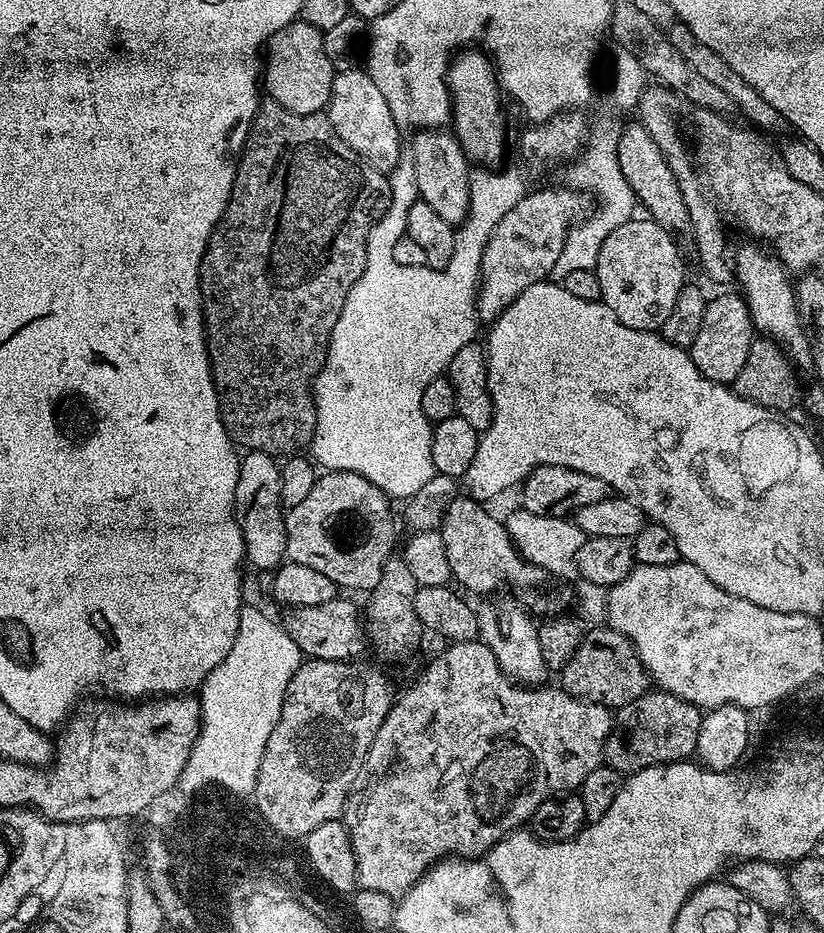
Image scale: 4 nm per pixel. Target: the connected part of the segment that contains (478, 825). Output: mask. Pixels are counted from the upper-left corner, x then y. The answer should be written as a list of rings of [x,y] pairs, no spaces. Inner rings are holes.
[[[477,638],[474,640],[457,640],[449,643],[445,652],[440,652],[432,661],[428,664],[428,669],[405,690],[404,693],[395,697],[391,710],[386,714],[386,718],[382,722],[382,726],[378,726],[378,734],[374,734],[374,742],[370,742],[370,750],[366,754],[364,759],[364,765],[360,771],[360,779],[356,781],[355,788],[348,793],[348,800],[344,804],[344,815],[342,817],[342,823],[348,828],[350,834],[350,842],[352,843],[352,849],[354,850],[354,858],[356,859],[356,879],[360,888],[366,890],[378,890],[378,894],[390,894],[394,898],[399,898],[404,893],[409,892],[420,879],[424,877],[424,873],[432,867],[433,864],[445,859],[445,858],[475,858],[484,855],[492,849],[493,846],[503,836],[509,836],[510,833],[523,829],[525,825],[529,823],[534,814],[534,810],[538,810],[538,806],[542,806],[544,800],[549,799],[553,794],[568,794],[573,790],[579,789],[581,782],[586,778],[586,774],[590,774],[590,770],[601,767],[604,759],[604,745],[608,743],[608,737],[613,735],[614,728],[612,728],[612,720],[614,724],[614,716],[609,709],[604,708],[601,704],[588,704],[585,700],[579,700],[574,698],[569,692],[564,691],[559,686],[525,686],[523,684],[517,684],[516,681],[511,680],[508,675],[498,666],[498,662],[494,658],[494,654],[491,650],[484,645],[483,640]]]

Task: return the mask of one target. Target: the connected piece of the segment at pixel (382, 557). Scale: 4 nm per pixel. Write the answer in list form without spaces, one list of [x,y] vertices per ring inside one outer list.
[[[325,471],[323,474],[317,475],[314,486],[310,489],[310,494],[307,495],[302,502],[298,502],[298,506],[287,509],[284,525],[286,526],[286,550],[288,551],[287,559],[294,564],[301,564],[302,566],[310,566],[316,568],[322,574],[326,574],[334,583],[337,589],[344,590],[344,588],[353,588],[356,592],[367,594],[371,592],[374,586],[378,586],[378,578],[382,578],[382,570],[386,566],[388,560],[393,559],[394,552],[392,547],[396,544],[396,520],[392,517],[393,501],[386,495],[378,486],[374,486],[374,482],[370,482],[366,478],[362,478],[362,474],[357,472],[329,472]]]

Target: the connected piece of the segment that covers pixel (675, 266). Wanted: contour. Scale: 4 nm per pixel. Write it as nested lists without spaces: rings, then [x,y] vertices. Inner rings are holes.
[[[633,218],[626,221],[622,226],[618,226],[618,230],[614,230],[614,234],[610,234],[610,238],[606,238],[606,242],[602,242],[602,250],[598,250],[594,271],[598,283],[602,286],[600,300],[614,314],[614,318],[622,322],[622,326],[630,326],[643,332],[660,332],[666,318],[670,318],[674,301],[678,299],[678,294],[686,283],[684,260],[672,241],[675,240],[673,233],[667,232],[651,218],[643,219]]]

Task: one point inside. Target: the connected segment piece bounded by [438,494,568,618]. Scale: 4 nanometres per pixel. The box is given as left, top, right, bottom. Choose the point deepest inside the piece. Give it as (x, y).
(482, 557)

